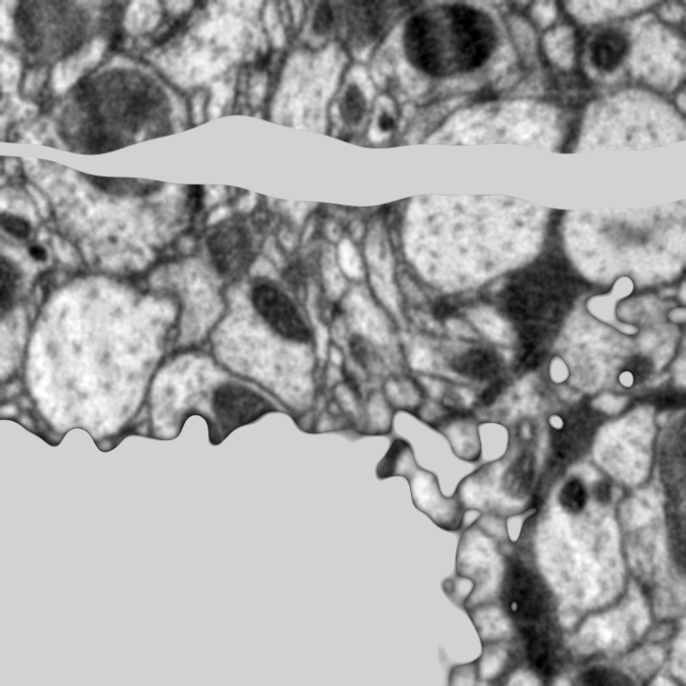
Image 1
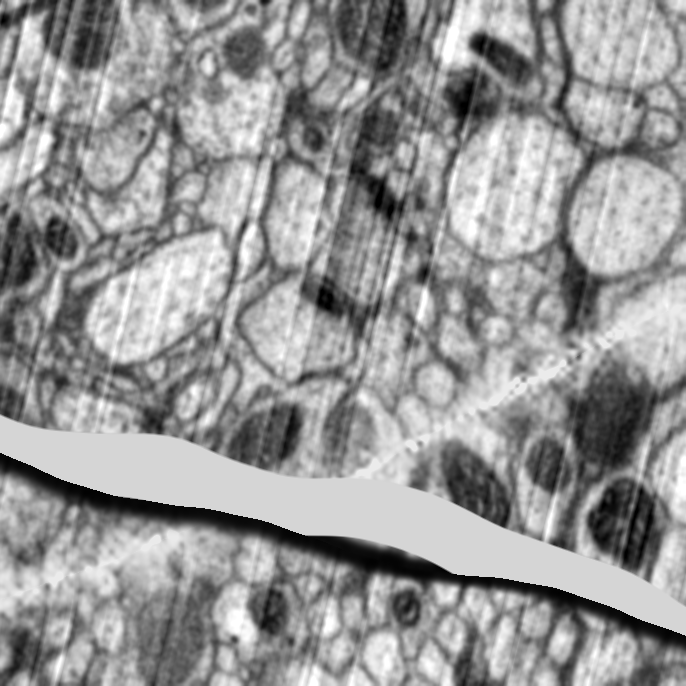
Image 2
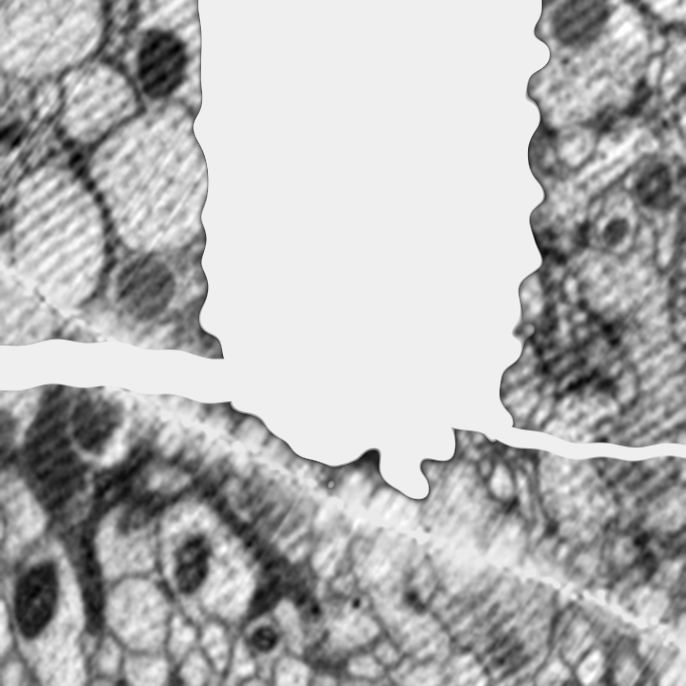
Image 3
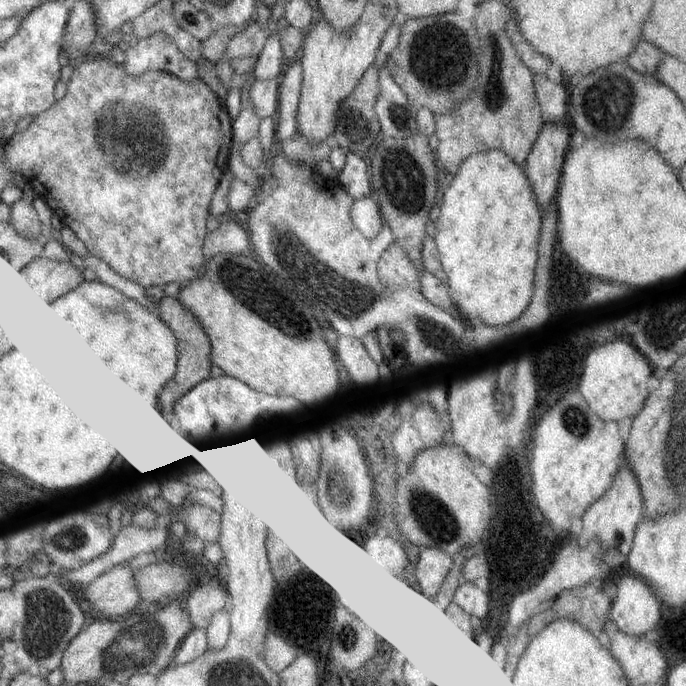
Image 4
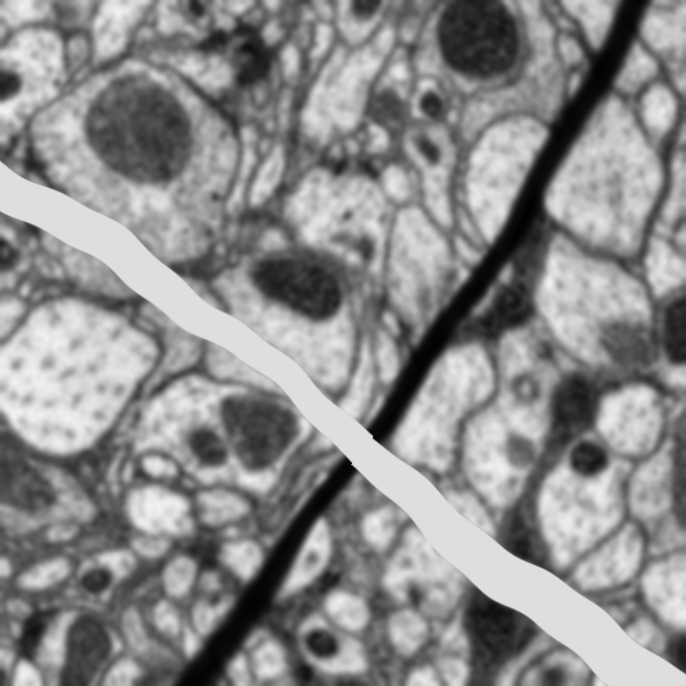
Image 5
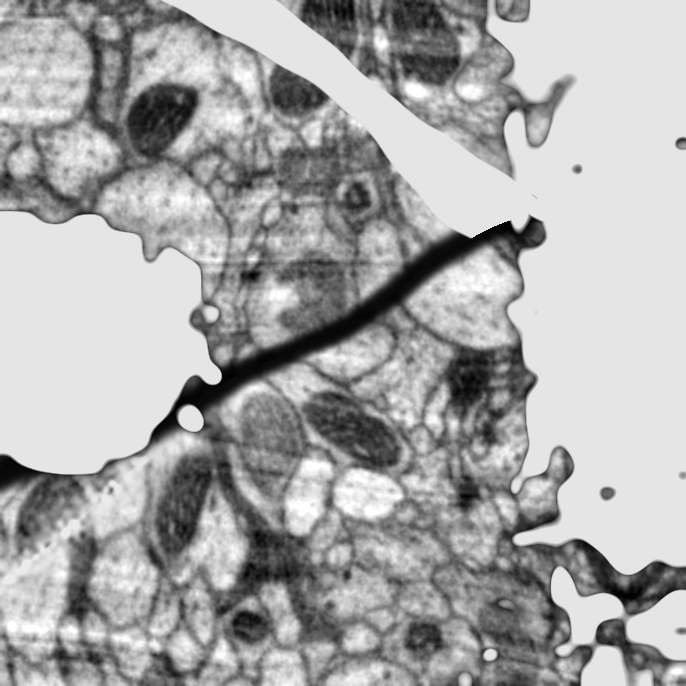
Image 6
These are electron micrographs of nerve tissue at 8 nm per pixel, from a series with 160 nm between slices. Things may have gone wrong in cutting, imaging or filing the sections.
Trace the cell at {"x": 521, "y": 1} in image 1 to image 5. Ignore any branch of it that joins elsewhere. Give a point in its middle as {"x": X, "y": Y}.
{"x": 541, "y": 90}

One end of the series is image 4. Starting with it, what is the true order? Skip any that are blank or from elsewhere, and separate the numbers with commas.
4, 5, 1, 2, 6, 3

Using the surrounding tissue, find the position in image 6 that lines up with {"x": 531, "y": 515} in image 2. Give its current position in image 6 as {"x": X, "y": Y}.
{"x": 138, "y": 502}

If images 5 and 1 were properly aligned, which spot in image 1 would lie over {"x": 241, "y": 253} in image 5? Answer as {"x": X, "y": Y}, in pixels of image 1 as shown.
{"x": 213, "y": 262}

